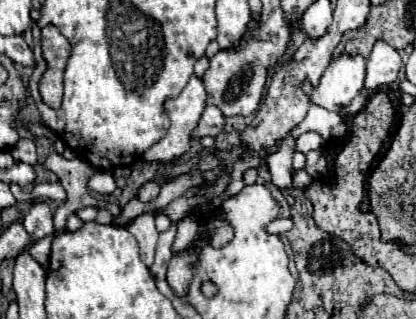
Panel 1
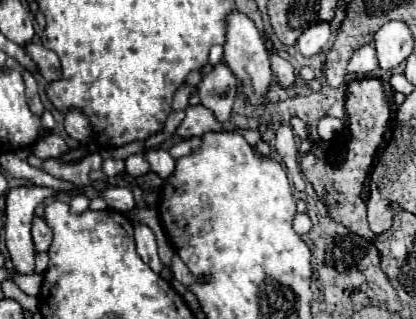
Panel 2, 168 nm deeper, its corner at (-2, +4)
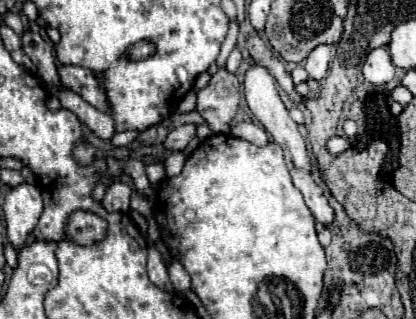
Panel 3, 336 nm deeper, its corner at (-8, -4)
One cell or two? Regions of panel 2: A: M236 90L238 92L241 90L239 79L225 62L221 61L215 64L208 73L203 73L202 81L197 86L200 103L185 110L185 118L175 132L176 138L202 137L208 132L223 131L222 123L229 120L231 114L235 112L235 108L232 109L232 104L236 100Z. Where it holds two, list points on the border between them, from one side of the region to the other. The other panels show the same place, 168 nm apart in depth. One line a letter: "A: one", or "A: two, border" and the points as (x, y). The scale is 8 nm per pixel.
A: two, border (200, 103), (211, 112), (221, 123)

